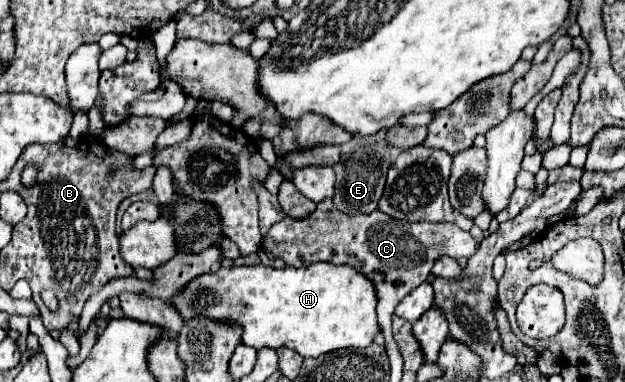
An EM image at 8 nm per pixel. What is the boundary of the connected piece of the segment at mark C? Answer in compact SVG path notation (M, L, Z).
M332 199L322 201L306 219L284 217L278 221L262 239L262 247L272 255L282 257L286 265L292 267L308 267L318 261L328 261L332 265L352 265L362 275L368 275L376 287L376 315L384 337L392 337L390 317L400 299L426 281L432 263L436 263L438 257L448 255L460 259L472 257L478 251L478 243L472 235L454 223L404 223L382 211L346 215L334 207Z

